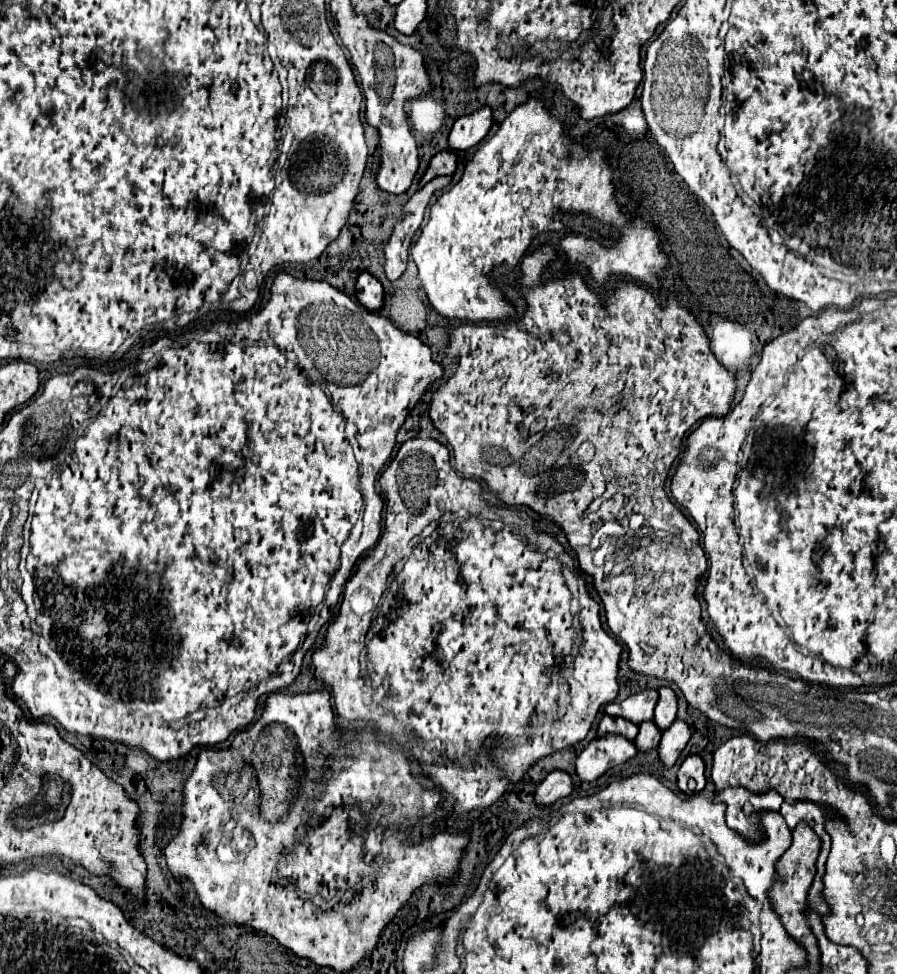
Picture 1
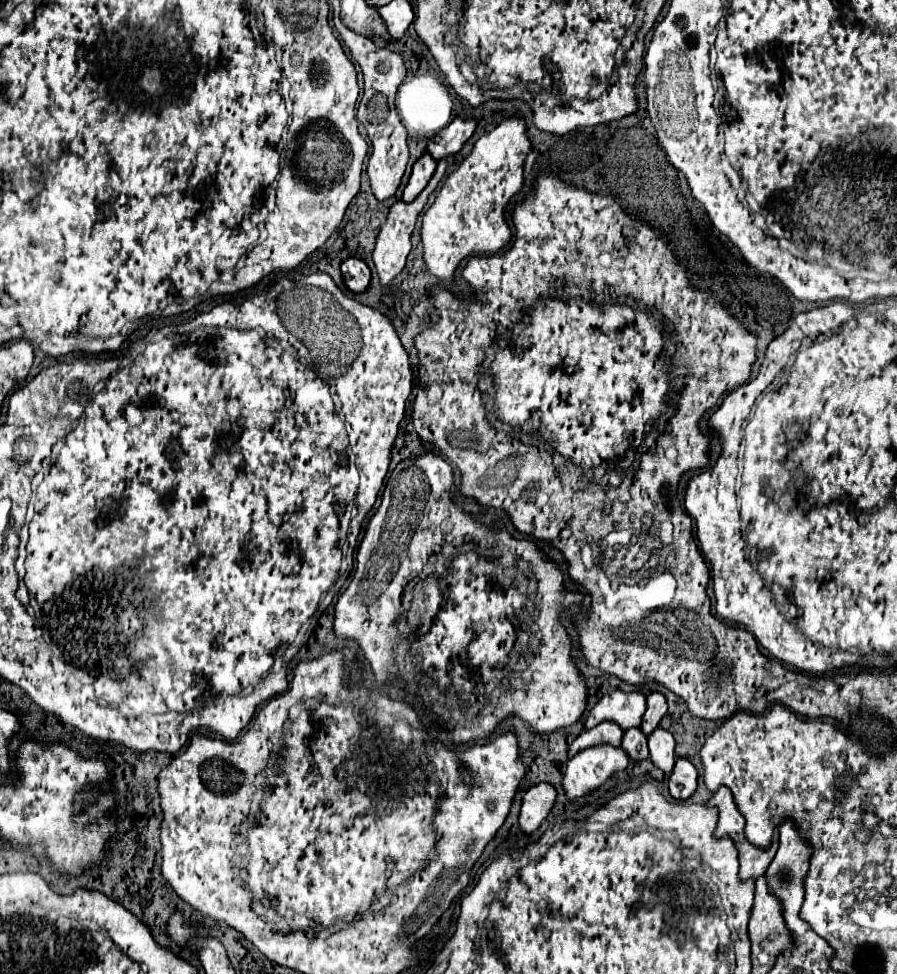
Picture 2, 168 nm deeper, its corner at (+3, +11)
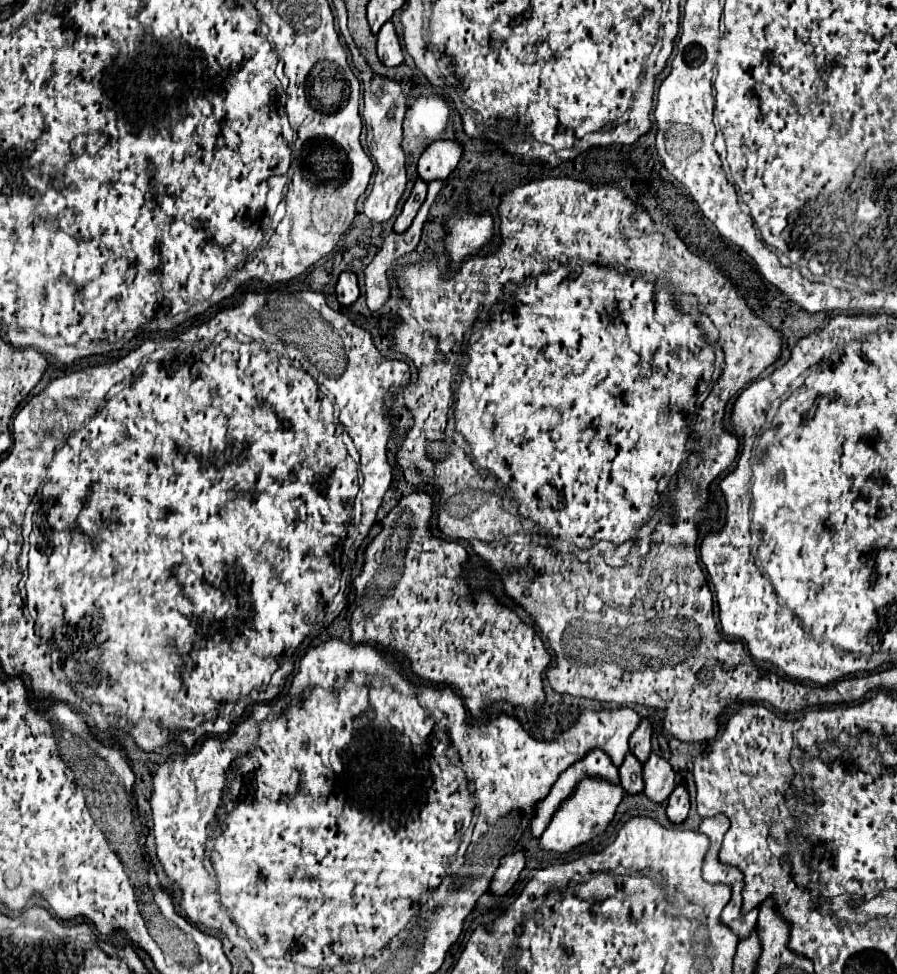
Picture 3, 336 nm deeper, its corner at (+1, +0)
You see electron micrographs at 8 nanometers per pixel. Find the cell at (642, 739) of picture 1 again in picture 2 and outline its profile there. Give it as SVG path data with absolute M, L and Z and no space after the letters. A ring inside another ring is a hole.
M628 729L624 731L622 737L622 749L626 751L628 759L638 763L648 757L648 745L646 745L646 735L642 735L640 729Z

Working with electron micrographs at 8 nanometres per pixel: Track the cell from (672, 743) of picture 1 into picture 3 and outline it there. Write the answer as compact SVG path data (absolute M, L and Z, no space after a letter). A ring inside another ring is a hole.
M652 752L650 758L644 762L644 782L646 782L644 792L646 792L646 796L652 798L654 802L666 800L676 786L674 778L676 778L676 774L674 774L670 762Z

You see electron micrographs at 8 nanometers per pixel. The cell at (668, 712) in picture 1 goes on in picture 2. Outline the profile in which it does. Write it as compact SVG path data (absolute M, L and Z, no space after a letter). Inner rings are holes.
M650 693L648 695L648 709L646 709L642 725L640 725L642 733L650 735L658 727L660 719L664 717L664 713L666 713L666 699L664 699L664 695L662 693Z

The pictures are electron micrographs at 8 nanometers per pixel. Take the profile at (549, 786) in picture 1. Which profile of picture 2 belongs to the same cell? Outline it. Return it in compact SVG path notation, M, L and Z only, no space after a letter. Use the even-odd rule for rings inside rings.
M540 783L528 789L522 799L522 811L518 819L520 833L524 835L534 833L542 825L542 821L548 817L554 799L556 799L556 791L548 783Z

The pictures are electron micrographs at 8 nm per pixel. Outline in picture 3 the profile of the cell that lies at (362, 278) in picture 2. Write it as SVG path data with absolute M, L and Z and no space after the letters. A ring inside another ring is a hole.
M342 272L336 284L336 298L342 306L350 306L358 300L360 290L358 290L358 278L354 272Z

